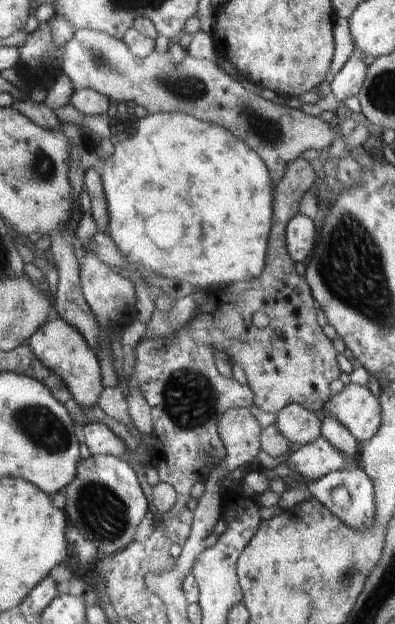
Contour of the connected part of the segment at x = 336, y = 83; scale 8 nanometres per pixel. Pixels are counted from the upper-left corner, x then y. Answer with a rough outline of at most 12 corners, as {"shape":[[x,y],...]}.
{"shape":[[357,52],[330,78],[338,103],[358,95],[367,68]]}

